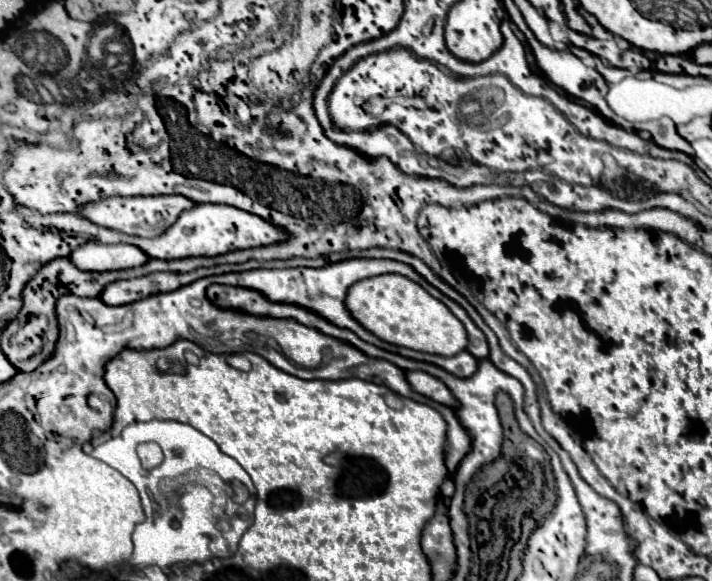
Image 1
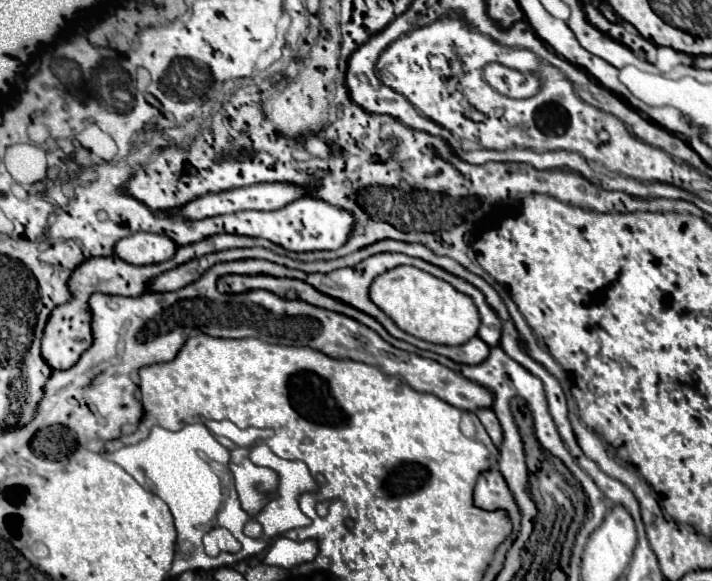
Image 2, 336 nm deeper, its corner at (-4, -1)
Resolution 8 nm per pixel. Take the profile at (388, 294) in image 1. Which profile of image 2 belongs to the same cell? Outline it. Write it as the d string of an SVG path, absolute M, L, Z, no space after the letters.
M396 266L380 274L370 288L372 302L388 314L398 328L432 344L458 346L478 334L480 314L474 300L448 282L414 266Z

